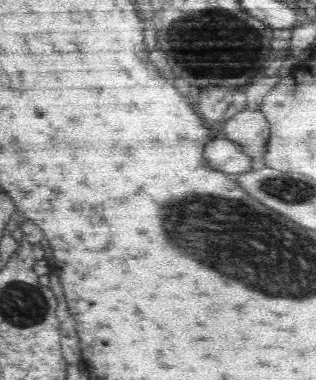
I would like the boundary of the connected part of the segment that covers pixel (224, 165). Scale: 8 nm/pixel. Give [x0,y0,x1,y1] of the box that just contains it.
[203,135,252,175]

